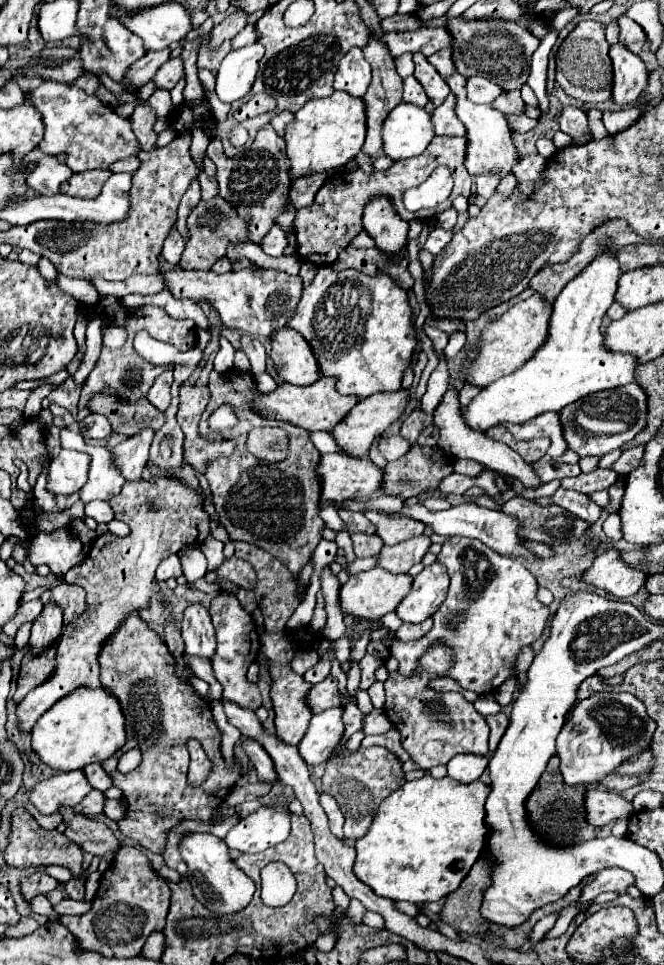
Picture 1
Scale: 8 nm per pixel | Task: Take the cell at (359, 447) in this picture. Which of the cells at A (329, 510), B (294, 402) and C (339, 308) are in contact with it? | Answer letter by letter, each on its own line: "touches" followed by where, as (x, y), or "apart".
A: apart
B: touches (344, 416)
C: touches (381, 391)

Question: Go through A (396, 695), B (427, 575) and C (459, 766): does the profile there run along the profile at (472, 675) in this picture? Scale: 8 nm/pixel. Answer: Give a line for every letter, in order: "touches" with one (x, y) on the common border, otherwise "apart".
A: touches (426, 650)
B: touches (448, 586)
C: apart

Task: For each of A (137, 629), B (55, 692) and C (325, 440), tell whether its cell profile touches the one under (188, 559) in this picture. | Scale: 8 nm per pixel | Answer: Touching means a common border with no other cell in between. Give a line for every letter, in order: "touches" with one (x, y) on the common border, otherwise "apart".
A: apart
B: touches (189, 545)
C: apart

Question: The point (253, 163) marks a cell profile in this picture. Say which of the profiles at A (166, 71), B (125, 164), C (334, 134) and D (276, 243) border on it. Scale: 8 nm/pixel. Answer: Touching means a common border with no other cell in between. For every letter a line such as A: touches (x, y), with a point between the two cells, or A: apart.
A: apart
B: apart
C: touches (288, 159)
D: touches (265, 235)

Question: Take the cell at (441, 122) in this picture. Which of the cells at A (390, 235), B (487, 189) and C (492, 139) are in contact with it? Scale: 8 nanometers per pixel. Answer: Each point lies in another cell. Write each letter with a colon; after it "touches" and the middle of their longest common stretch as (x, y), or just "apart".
A: apart
B: apart
C: touches (457, 114)

